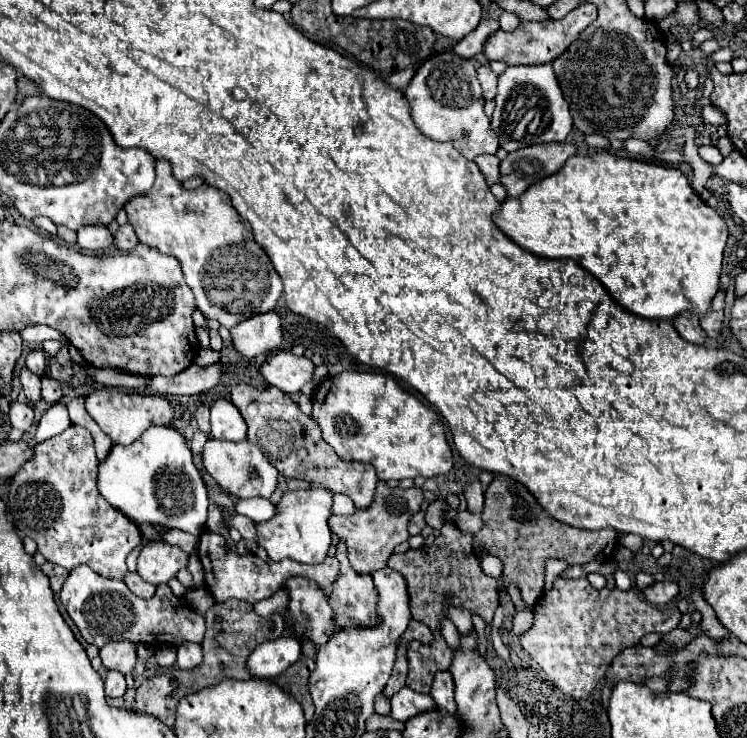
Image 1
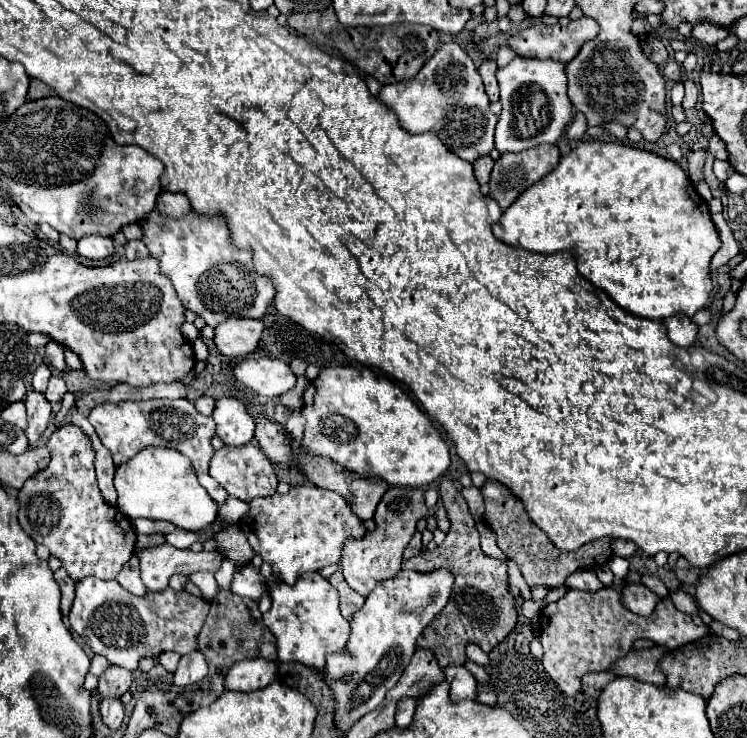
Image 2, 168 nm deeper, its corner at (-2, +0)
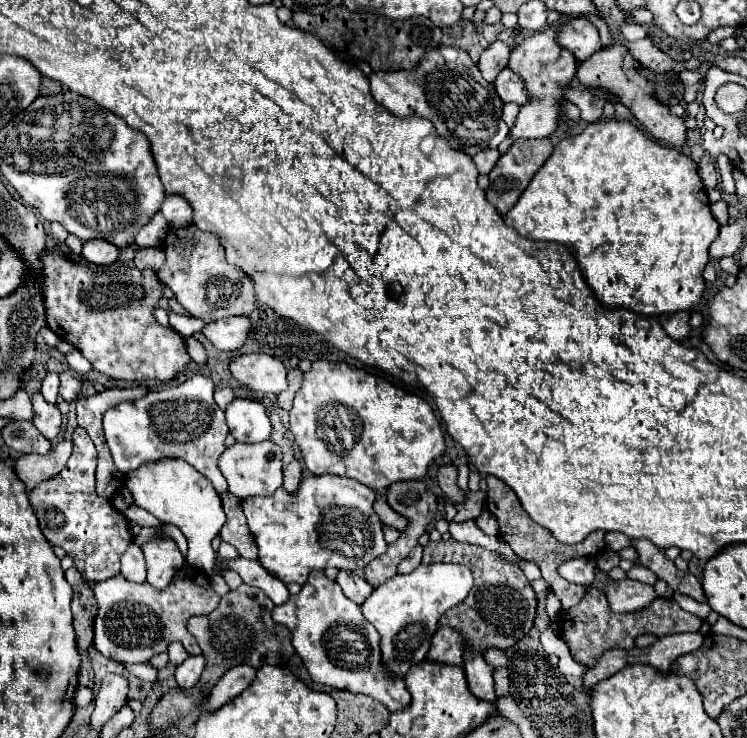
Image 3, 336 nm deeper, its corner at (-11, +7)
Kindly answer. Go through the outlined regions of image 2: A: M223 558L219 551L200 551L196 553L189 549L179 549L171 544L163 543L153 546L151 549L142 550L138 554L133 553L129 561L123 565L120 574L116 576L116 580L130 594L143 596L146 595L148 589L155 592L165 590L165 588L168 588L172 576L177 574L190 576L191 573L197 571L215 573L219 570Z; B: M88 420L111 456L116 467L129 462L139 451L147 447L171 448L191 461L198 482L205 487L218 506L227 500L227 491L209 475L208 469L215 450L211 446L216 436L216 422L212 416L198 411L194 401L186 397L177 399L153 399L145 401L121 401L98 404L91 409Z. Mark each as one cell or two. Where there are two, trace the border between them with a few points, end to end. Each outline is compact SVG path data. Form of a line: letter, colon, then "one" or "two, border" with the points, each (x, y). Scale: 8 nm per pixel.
A: two, border (137, 554), (139, 576), (148, 588)
B: one

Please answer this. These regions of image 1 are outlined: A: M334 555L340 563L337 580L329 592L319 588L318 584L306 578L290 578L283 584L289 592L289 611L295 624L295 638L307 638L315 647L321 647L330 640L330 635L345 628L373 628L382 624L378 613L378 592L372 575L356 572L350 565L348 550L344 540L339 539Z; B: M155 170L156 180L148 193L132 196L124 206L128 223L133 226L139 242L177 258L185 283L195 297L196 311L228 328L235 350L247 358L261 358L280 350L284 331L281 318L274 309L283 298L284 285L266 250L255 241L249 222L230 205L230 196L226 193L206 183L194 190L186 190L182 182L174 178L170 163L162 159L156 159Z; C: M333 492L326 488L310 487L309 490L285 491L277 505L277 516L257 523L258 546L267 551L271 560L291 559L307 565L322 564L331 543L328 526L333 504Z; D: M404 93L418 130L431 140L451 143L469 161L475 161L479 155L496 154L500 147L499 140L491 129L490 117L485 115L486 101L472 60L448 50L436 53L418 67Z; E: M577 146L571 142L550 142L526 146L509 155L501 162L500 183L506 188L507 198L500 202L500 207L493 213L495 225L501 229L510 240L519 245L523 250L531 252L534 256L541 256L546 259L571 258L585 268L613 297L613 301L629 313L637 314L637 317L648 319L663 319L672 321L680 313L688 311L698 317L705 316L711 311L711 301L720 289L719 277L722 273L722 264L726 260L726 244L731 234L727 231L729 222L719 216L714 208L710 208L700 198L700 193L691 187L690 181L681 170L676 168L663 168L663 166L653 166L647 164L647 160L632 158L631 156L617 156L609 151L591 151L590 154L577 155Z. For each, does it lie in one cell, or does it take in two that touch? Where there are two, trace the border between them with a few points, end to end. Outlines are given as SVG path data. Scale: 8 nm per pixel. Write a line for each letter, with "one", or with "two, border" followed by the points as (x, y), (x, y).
A: two, border (327, 592), (328, 605), (332, 610), (332, 624), (336, 630)
B: two, border (273, 311), (259, 313), (239, 321), (230, 331)
C: one
D: one
E: two, border (576, 155), (571, 155), (554, 173), (536, 181), (519, 195), (507, 197)

